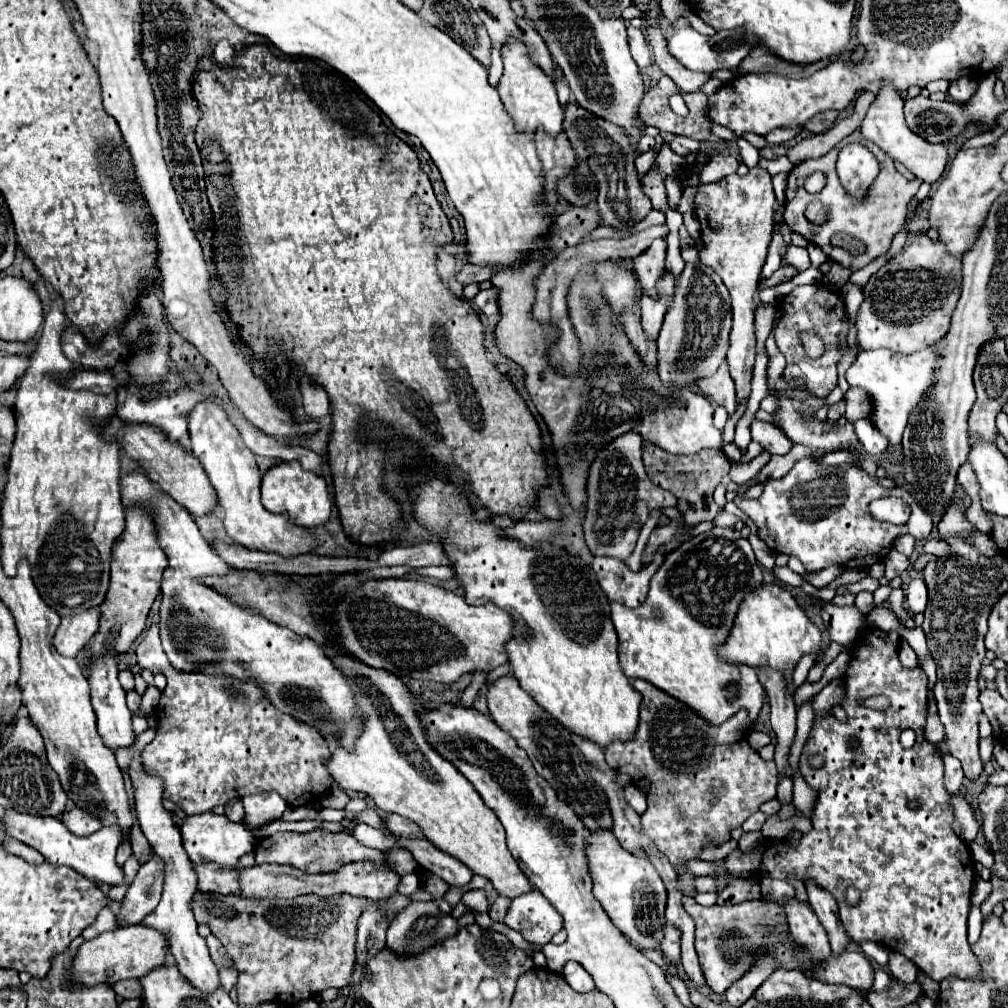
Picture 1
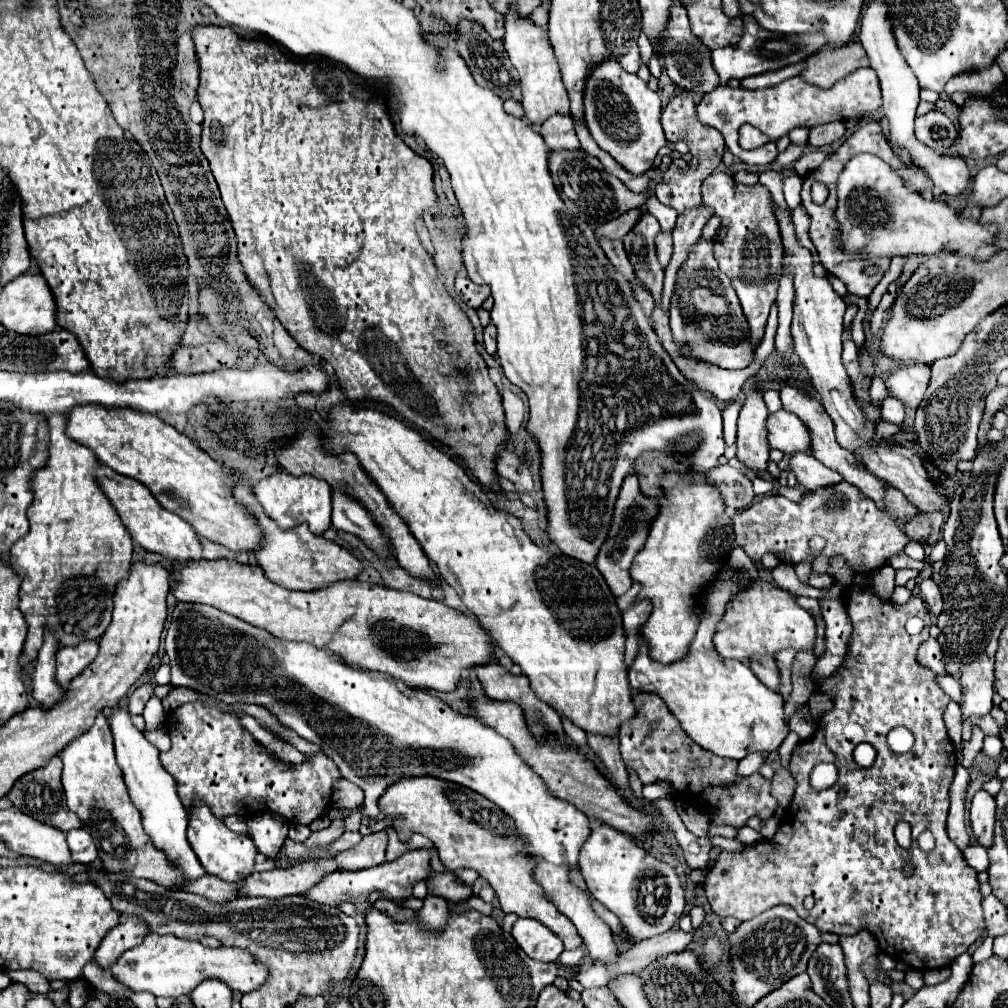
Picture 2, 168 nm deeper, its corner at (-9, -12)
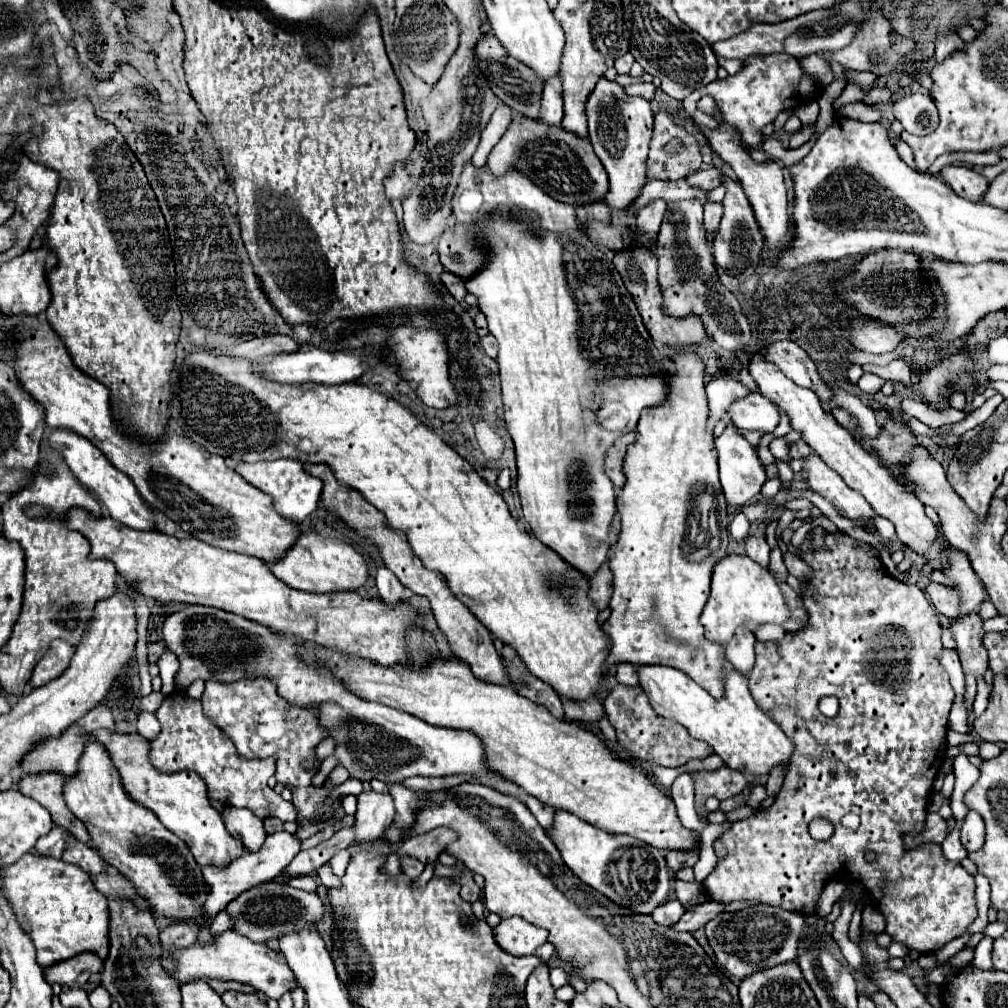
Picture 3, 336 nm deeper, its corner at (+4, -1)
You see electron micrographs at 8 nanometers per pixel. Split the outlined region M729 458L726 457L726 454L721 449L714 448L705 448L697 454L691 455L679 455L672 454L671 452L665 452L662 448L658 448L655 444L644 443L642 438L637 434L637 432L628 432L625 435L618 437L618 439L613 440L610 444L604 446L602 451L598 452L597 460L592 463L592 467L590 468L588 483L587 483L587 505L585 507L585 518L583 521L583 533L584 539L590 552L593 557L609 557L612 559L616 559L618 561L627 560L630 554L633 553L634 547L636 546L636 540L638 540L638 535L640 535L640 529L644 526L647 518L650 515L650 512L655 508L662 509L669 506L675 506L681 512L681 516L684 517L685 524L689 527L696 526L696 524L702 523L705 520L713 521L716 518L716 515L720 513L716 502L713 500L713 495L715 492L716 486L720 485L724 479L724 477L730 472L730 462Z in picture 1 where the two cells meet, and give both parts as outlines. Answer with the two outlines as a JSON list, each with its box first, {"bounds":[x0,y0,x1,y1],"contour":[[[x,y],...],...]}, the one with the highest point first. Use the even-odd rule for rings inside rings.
[{"bounds":[583,432,677,560],"contour":[[[628,432],[598,452],[587,483],[587,505],[583,521],[584,539],[593,557],[627,560],[633,553],[640,529],[655,508],[677,507],[674,494],[650,480],[642,461],[644,441],[637,432]]]},{"bounds":[642,443,731,527],"contour":[[[644,443],[642,448],[642,461],[647,476],[653,484],[676,496],[677,509],[689,527],[696,526],[705,520],[713,521],[720,513],[712,494],[716,486],[720,485],[730,472],[731,465],[728,459],[721,449],[714,448],[705,448],[691,455],[665,452],[651,443]]]}]

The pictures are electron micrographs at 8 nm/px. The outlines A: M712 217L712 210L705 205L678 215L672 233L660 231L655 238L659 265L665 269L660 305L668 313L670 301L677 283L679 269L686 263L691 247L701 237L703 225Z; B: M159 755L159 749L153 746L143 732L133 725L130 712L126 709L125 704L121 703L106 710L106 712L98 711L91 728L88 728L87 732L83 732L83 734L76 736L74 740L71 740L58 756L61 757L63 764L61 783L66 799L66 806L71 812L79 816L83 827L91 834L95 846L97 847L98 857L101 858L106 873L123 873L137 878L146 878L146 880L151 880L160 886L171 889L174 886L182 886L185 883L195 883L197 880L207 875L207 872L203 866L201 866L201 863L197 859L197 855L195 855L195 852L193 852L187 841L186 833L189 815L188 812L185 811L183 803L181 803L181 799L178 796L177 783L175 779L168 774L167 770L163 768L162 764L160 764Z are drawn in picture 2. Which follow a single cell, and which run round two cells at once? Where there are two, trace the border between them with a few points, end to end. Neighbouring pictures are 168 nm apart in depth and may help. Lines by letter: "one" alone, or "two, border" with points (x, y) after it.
A: two, border (672, 233), (673, 251), (665, 270)
B: two, border (106, 711), (115, 760), (130, 802), (139, 812), (142, 830), (183, 877), (184, 883)

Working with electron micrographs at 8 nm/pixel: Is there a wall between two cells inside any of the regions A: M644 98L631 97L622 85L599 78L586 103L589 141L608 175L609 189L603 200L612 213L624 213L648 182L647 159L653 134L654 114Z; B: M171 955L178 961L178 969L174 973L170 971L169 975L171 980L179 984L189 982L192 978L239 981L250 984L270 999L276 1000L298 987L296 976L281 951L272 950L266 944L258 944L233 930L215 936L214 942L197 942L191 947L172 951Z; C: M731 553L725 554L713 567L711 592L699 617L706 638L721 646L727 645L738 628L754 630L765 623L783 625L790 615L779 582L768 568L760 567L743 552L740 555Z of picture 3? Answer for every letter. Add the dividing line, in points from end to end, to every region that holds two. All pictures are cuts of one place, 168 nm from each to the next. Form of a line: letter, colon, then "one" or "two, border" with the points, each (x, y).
A: one
B: one
C: one

